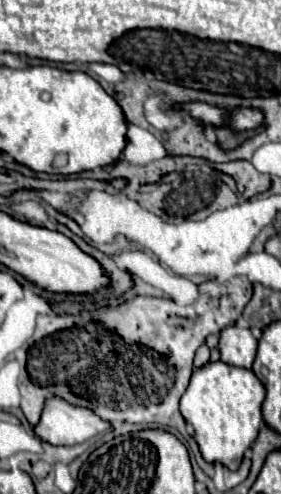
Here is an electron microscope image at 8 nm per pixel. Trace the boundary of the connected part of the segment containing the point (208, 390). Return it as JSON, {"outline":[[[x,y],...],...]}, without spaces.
{"outline":[[[215,361],[193,371],[191,383],[181,397],[181,415],[193,425],[205,461],[219,461],[229,469],[239,467],[245,449],[251,447],[263,423],[263,399],[265,387],[251,369]]]}

